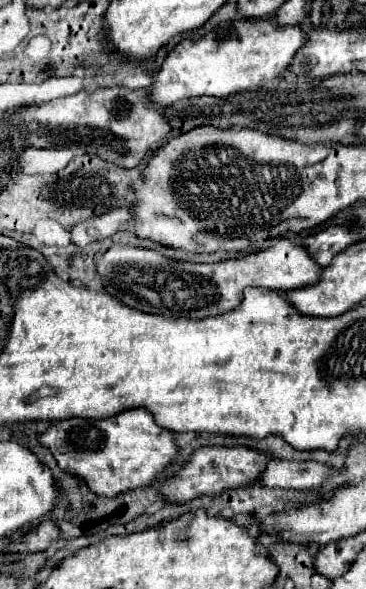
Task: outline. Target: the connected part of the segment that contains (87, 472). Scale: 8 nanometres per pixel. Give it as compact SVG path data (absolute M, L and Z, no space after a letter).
M125 410L105 420L87 420L87 418L69 418L61 422L51 422L51 426L39 434L39 442L51 450L61 470L71 476L81 478L89 484L89 488L97 496L117 496L125 490L145 488L155 476L177 456L179 448L175 444L175 434L169 430L161 430L157 422L151 422L151 414L147 410Z

